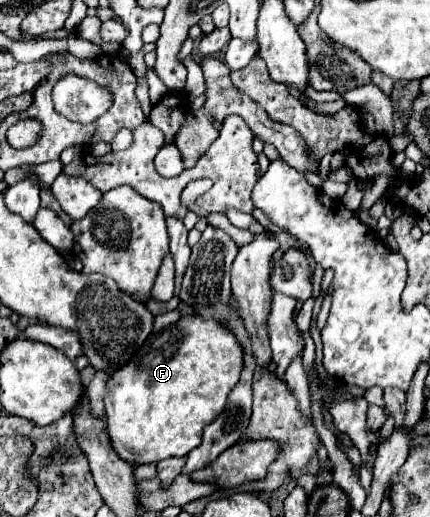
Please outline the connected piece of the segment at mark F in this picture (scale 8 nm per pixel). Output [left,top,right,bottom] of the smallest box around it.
[105,316,243,464]

